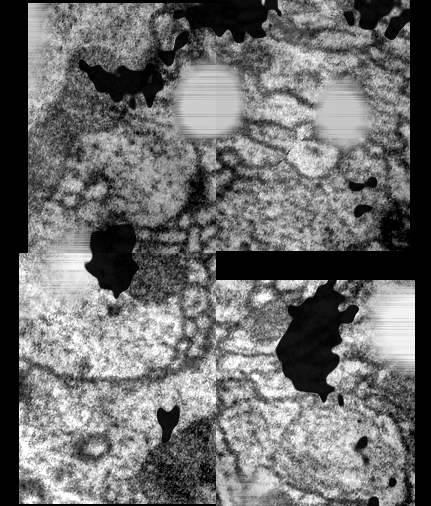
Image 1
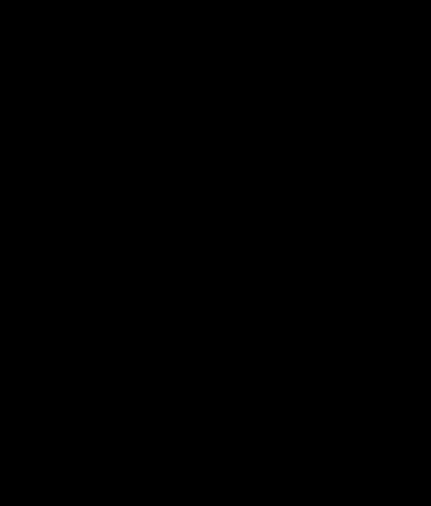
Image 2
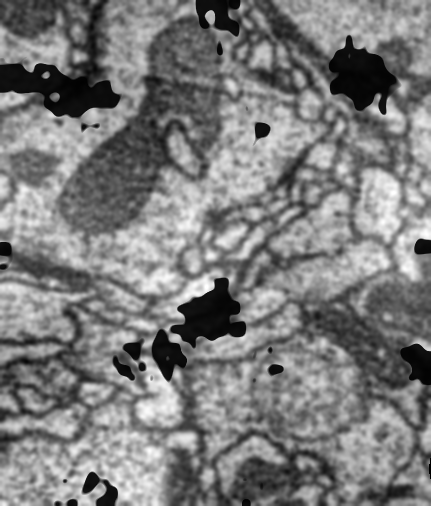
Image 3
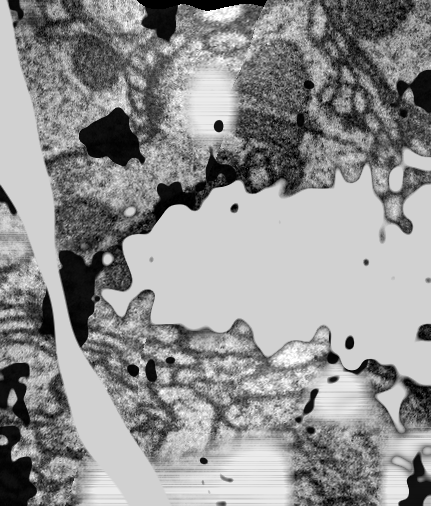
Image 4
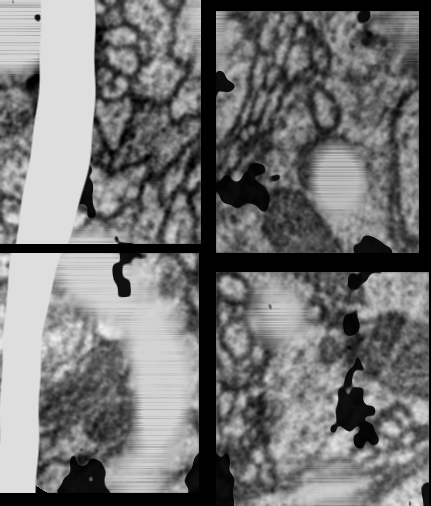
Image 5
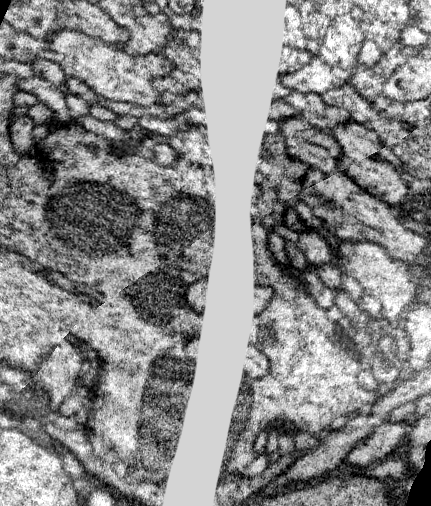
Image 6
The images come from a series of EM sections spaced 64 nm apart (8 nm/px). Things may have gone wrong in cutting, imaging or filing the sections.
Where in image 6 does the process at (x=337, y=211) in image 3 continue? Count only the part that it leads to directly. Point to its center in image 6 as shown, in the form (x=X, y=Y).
(x=382, y=276)

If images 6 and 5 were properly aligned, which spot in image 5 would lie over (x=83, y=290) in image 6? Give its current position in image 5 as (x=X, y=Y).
(x=389, y=192)

